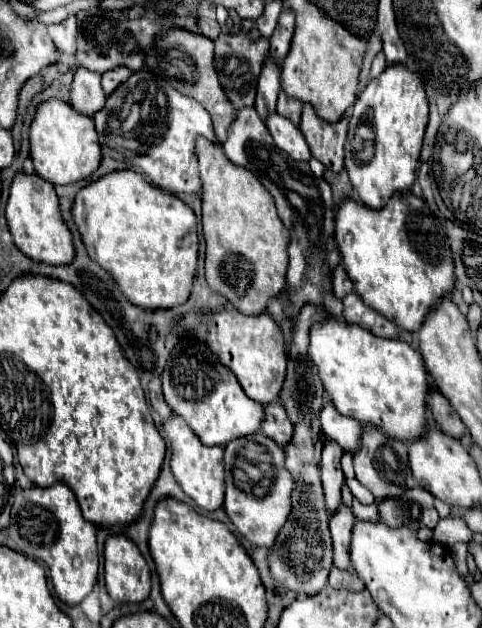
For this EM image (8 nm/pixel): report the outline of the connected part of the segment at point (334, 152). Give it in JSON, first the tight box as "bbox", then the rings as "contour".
{"bbox":[300,103,348,173],"contour":[[[304,103],[300,131],[306,135],[306,143],[312,155],[330,171],[338,173],[344,167],[344,143],[348,131],[348,115],[338,123],[328,123],[318,117],[316,109]]]}

